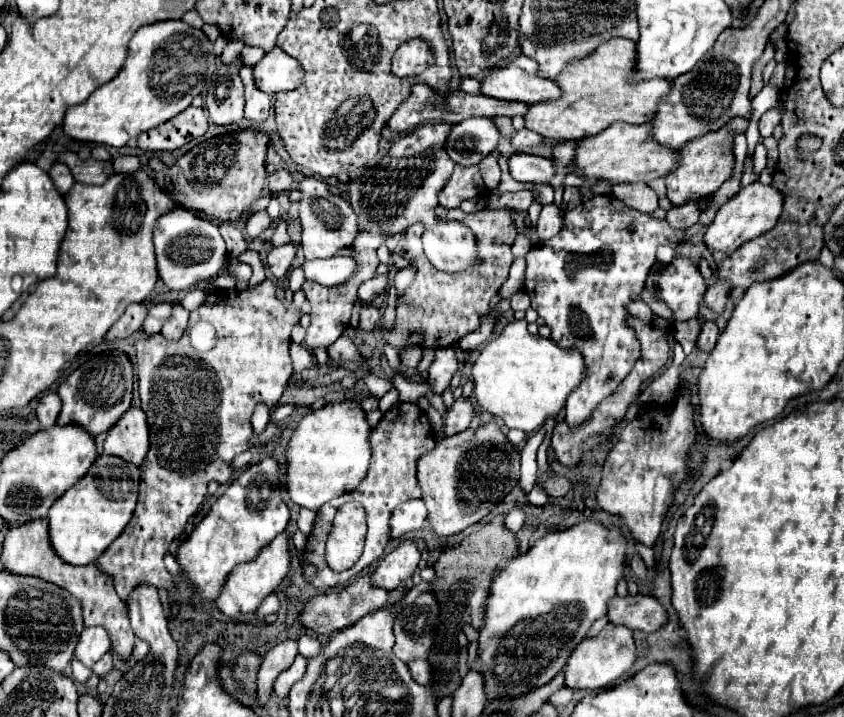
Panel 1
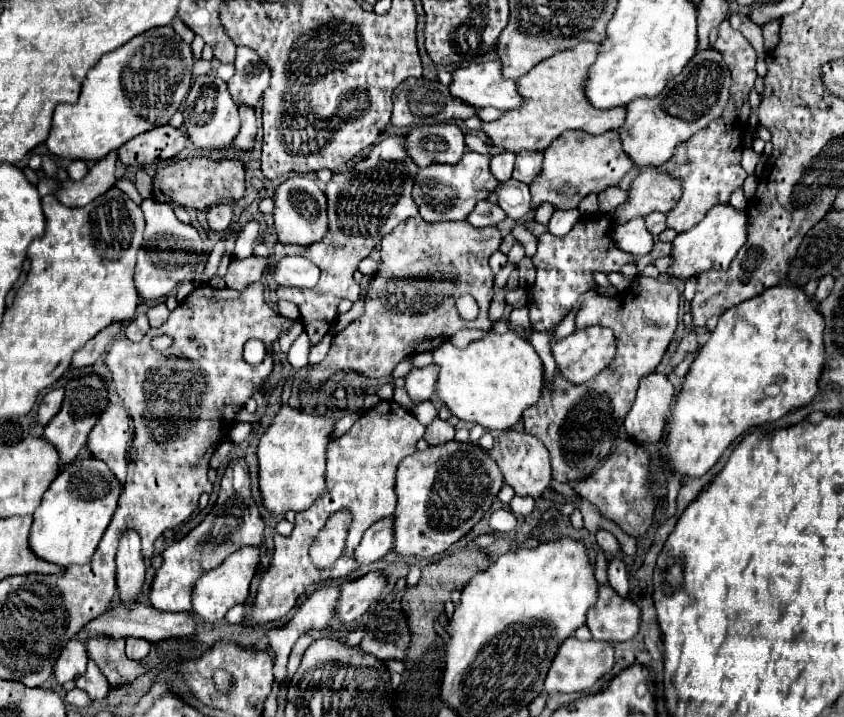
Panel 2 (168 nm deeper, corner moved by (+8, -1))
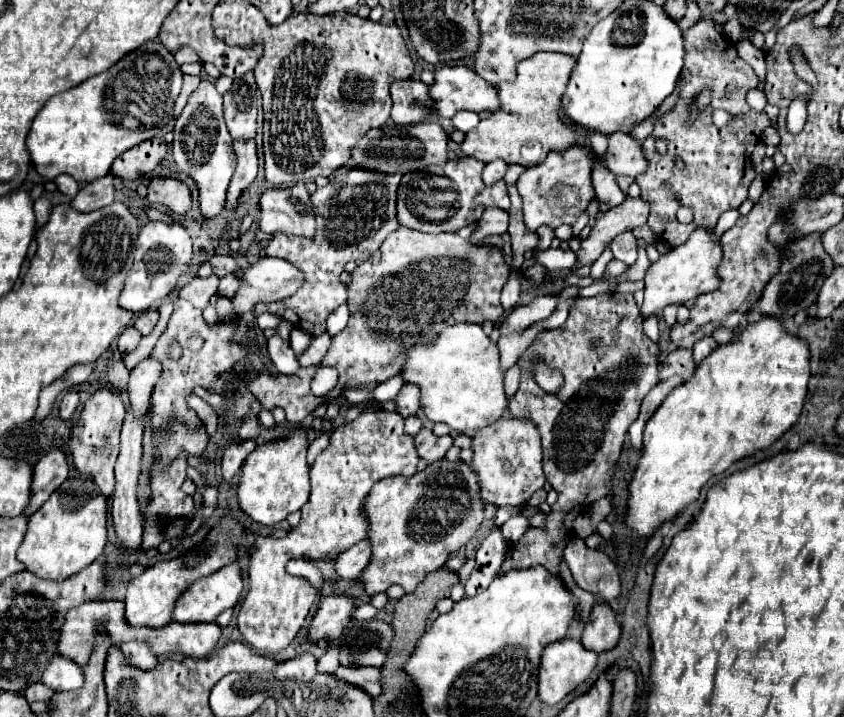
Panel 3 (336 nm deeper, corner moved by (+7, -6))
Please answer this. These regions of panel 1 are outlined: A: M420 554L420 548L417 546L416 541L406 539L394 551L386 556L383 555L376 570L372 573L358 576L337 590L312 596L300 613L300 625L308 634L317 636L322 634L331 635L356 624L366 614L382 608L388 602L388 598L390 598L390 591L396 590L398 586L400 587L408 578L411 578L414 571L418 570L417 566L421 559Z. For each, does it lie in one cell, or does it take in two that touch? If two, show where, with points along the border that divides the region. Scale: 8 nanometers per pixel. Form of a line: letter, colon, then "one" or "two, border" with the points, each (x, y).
A: two, border (371, 573), (370, 582), (375, 587), (382, 587), (389, 592)

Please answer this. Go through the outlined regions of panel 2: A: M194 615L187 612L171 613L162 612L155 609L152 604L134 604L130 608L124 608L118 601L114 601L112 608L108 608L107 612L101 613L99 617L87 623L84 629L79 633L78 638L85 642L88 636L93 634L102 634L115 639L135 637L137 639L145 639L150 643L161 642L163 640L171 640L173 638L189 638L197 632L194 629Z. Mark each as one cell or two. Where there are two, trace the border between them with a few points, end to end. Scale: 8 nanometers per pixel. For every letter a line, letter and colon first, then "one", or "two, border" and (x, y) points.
A: one

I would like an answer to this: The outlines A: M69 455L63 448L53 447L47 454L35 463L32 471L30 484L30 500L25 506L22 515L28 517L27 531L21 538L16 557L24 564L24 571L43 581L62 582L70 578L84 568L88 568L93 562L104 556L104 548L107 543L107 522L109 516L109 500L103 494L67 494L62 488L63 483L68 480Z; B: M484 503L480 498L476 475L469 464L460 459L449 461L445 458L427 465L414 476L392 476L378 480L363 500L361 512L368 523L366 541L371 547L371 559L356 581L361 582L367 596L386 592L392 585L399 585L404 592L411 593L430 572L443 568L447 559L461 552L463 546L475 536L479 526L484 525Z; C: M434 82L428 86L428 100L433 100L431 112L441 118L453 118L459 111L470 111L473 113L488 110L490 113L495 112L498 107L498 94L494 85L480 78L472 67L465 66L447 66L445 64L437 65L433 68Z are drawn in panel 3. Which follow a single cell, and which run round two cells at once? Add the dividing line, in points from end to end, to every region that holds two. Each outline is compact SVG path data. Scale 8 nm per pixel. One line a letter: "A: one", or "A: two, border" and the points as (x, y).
A: two, border (61, 489), (56, 490), (29, 517)
B: one
C: one

